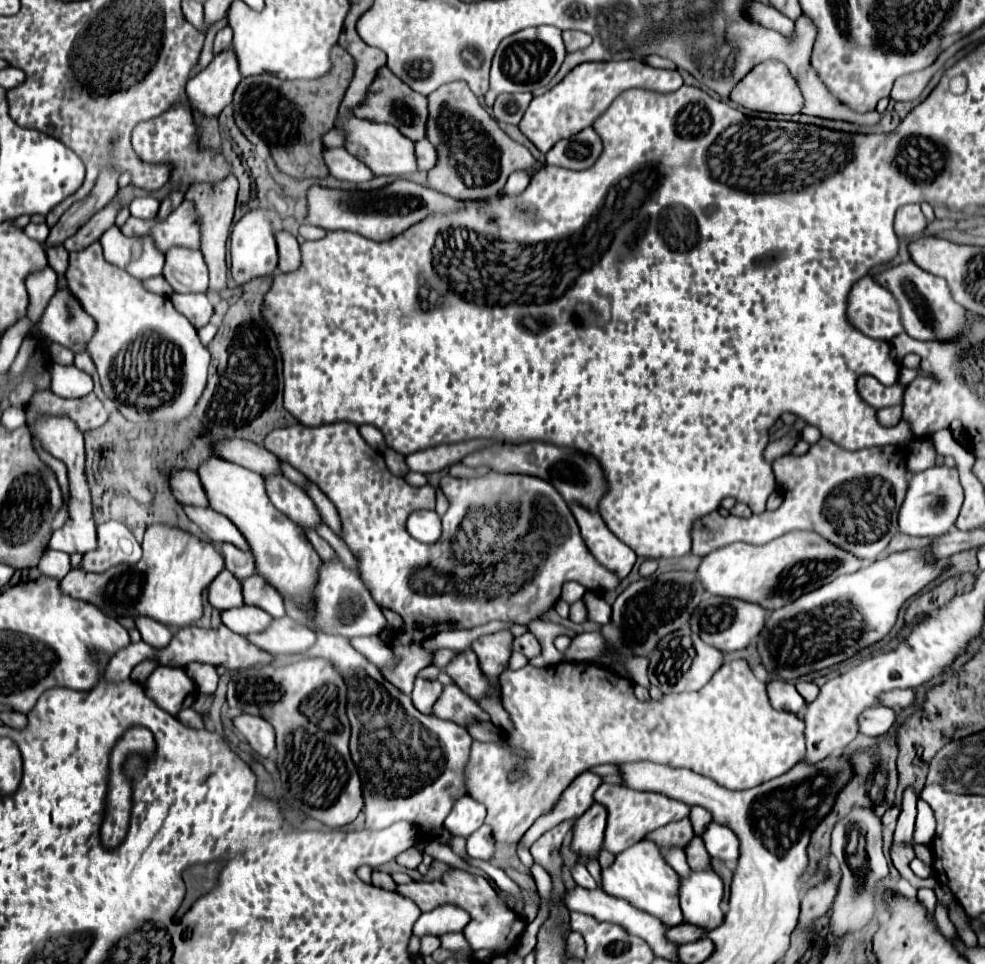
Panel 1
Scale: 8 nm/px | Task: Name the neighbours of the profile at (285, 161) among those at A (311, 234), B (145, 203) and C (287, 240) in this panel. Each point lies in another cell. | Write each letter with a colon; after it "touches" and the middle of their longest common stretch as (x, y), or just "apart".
A: apart
B: apart
C: apart

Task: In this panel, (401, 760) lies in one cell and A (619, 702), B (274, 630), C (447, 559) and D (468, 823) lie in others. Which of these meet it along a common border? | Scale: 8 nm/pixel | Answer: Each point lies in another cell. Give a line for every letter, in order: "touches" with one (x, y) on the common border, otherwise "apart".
A: touches (466, 767)
B: touches (316, 639)
C: touches (393, 684)
D: touches (452, 807)

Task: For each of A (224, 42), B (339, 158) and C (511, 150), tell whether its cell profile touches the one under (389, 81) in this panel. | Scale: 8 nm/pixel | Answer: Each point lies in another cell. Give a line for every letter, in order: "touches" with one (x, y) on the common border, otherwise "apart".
A: apart
B: apart
C: touches (426, 117)

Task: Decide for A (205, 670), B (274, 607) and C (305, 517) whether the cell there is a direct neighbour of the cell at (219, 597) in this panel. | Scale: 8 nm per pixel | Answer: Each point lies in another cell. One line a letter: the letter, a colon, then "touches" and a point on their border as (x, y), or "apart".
A: apart
B: touches (242, 592)
C: apart

